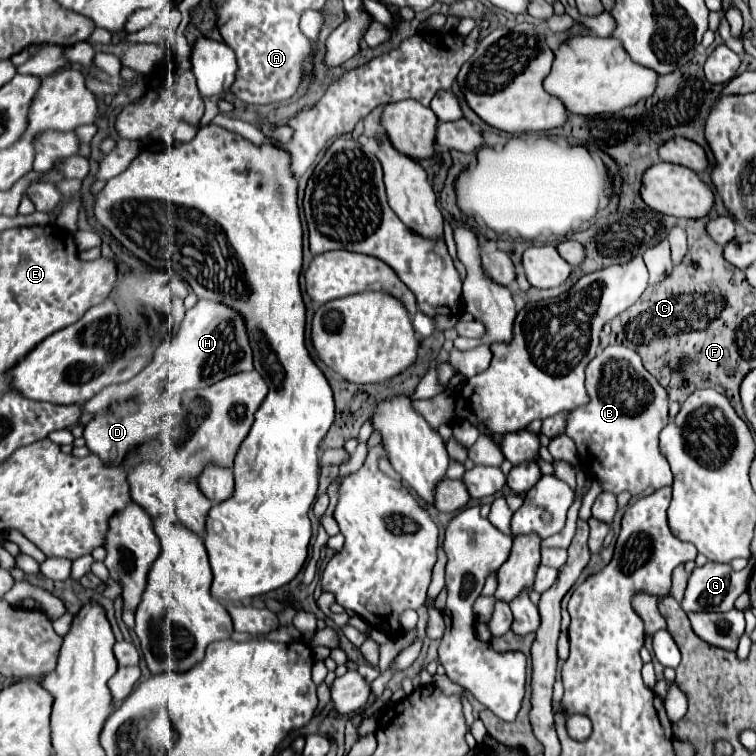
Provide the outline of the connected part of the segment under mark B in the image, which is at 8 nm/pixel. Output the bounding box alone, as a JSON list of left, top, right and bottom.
[565,345,671,495]

